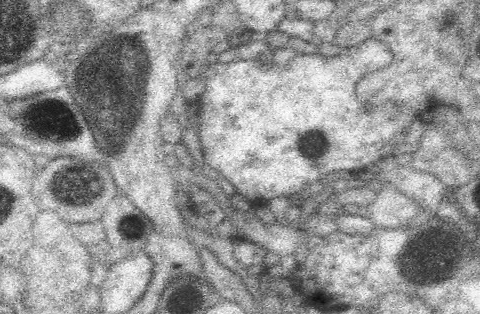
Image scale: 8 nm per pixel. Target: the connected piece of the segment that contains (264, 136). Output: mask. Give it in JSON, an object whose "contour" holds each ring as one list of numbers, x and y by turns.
{"contour":[[368,38,368,40,364,40,362,44,358,44,358,46,354,46,354,48,348,48,348,50,344,50,344,52,338,54,338,56,330,56,330,58,328,58,328,56,320,56,320,54,300,54,298,58,292,58,286,66,280,66,280,64,276,64,276,62,264,62,264,60,260,60,260,58,254,58,254,60,234,60,234,62,230,62,230,64,220,63,218,61,211,63,212,66,210,66,210,64,208,66,200,66,197,79,202,85,202,90,199,96,200,100,198,100,195,105,200,106,200,120,196,118,196,124,198,128,200,128,199,137,200,140,202,140,202,146,204,146,204,152,202,152,202,154,204,154,204,162,206,162,210,168,214,168,214,170,220,172,220,174,210,172,210,174,212,174,212,181,214,183,232,183,234,193,245,196,251,203,258,202,258,200,267,200,274,204,274,201,279,196,290,196,303,188,316,185,322,174,340,170,343,174,348,174,349,177,354,178,354,176,358,176,358,172,363,173,369,166,372,166,375,162,379,162,381,159,380,156,378,156,380,146,384,148,384,150,380,150,383,154,386,150,386,146,388,146,386,142,390,142,390,138,392,138,394,134,396,134,398,138,402,138,398,132,408,132,412,120,416,118,416,114,414,114,412,110,402,108,400,114,396,114,396,110,392,110,392,112,394,112,394,118,382,118,382,120,380,120,382,110,370,110,370,108,366,110,366,108,362,106,362,102,356,98,354,88,356,88,358,80,364,78,364,74,368,74,368,72,372,73,376,72,378,68,384,68,390,60,392,60,392,54,390,54,388,44]]}

